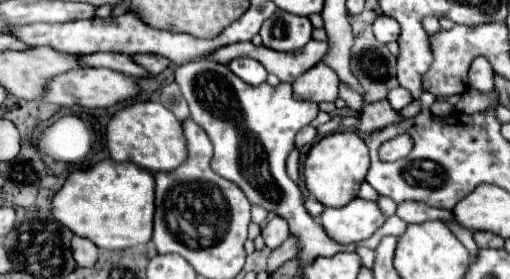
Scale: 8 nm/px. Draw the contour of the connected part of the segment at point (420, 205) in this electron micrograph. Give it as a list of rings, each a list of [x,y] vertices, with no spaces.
[[[401,202],[397,206],[397,216],[409,224],[421,224],[427,220],[453,220],[449,210],[431,208],[425,202]]]

